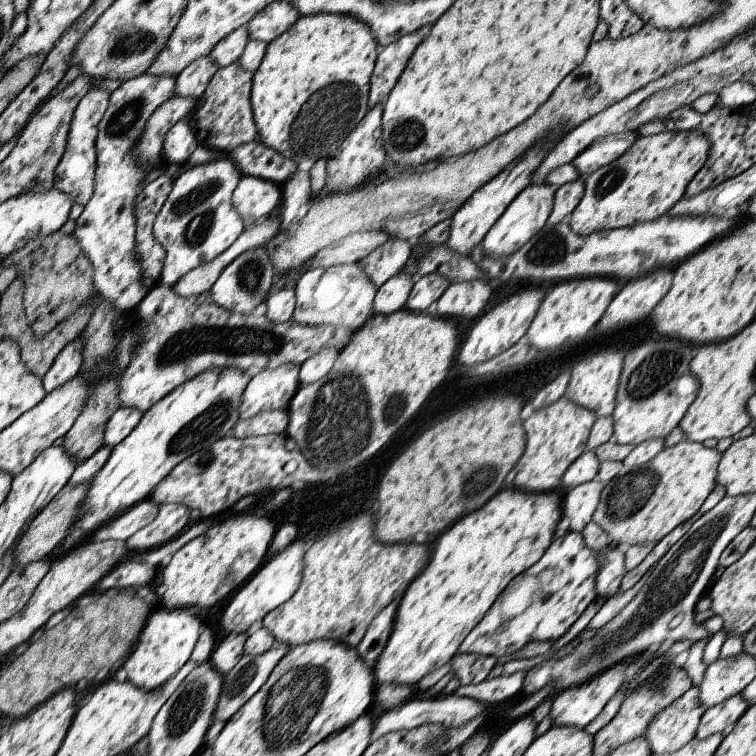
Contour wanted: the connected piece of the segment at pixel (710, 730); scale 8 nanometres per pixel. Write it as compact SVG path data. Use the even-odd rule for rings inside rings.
M737 694L706 709L697 728L695 738L708 738L708 736L716 733L722 733L724 736L730 734L748 707L749 704L746 699L741 694Z

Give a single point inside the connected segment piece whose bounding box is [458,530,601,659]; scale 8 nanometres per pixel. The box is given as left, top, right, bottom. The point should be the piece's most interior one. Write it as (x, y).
(542, 603)

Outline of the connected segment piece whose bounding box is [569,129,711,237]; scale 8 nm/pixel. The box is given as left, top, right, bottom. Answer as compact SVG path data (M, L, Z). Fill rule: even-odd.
M698 129L638 136L619 159L585 178L584 194L570 214L570 228L585 237L599 230L631 227L666 215L708 160L710 147L710 141Z

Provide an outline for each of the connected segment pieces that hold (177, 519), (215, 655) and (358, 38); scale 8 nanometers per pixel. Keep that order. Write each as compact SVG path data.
M166 503L158 506L158 511L156 516L149 520L147 525L143 528L135 532L126 542L127 548L131 550L143 550L150 551L150 548L156 549L170 540L177 538L181 533L183 533L192 523L190 519L190 512L187 506L170 504Z
M250 628L240 634L228 635L212 653L210 661L214 668L225 675L233 666L238 664L240 657L245 654L245 642L255 628Z
M334 13L301 15L288 30L285 30L278 38L275 38L274 41L268 43L261 65L258 70L253 73L251 105L257 128L257 140L268 147L280 150L284 156L292 158L292 160L298 162L298 164L307 158L312 158L315 162L322 157L328 159L339 149L341 142L350 134L350 132L352 132L352 130L354 130L354 128L356 128L356 125L368 112L370 79L379 51L380 46L377 44L377 40L373 35L369 24L361 21L354 15Z

